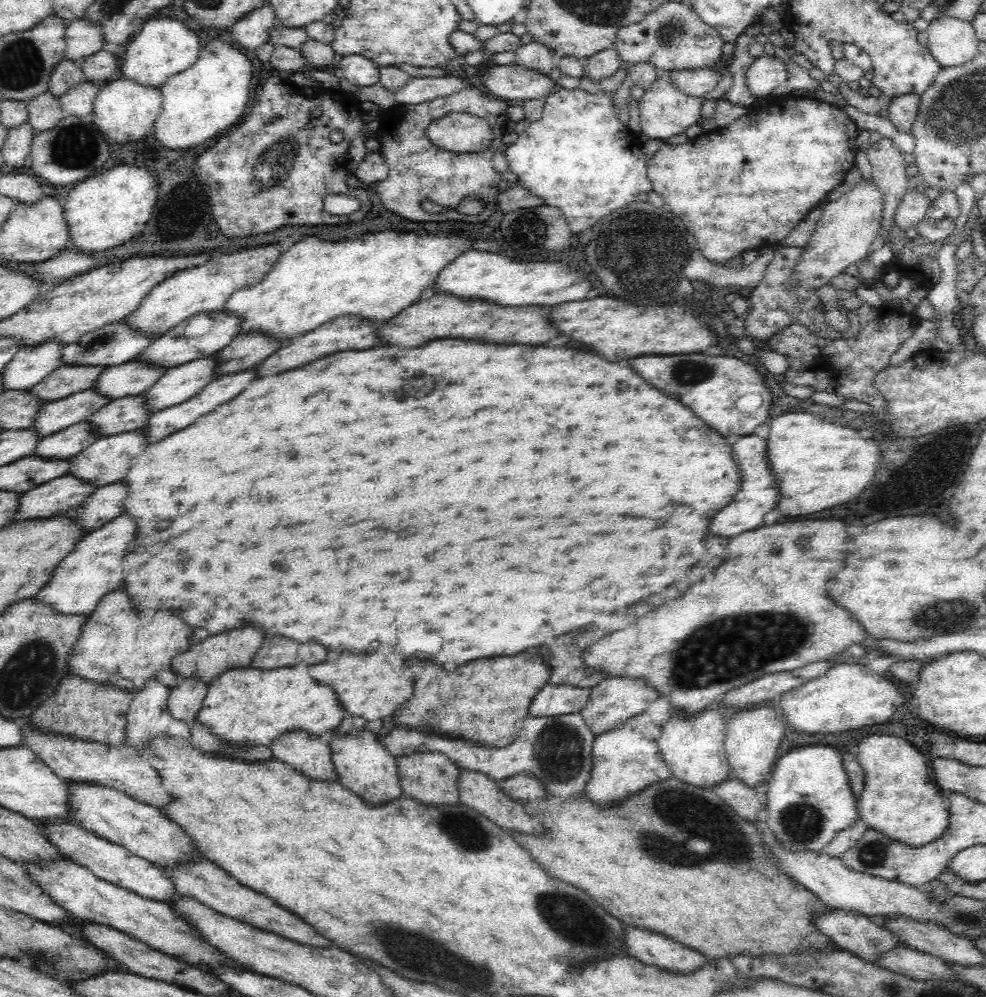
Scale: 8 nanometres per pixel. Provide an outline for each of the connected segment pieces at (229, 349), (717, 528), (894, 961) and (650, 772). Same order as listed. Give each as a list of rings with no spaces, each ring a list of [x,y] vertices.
[[[257,330],[240,333],[226,348],[217,352],[220,366],[217,374],[226,375],[252,369],[282,347],[282,342]]]
[[[746,436],[732,444],[732,454],[734,460],[740,464],[742,468],[742,486],[738,496],[734,498],[732,506],[726,506],[724,510],[720,510],[720,514],[716,514],[716,518],[710,524],[710,532],[712,534],[720,534],[720,536],[736,536],[748,530],[756,530],[760,528],[764,522],[764,517],[769,512],[776,509],[778,502],[778,482],[772,476],[769,460],[767,459],[767,438],[760,436]]]
[[[897,943],[892,950],[886,950],[884,954],[876,956],[875,964],[898,974],[905,974],[914,980],[930,980],[930,978],[958,979],[954,971],[944,965],[941,958],[912,950],[902,943]]]
[[[645,712],[628,718],[626,722],[618,724],[612,730],[606,730],[602,734],[594,734],[592,748],[592,770],[590,778],[584,784],[586,796],[596,802],[598,806],[616,804],[646,786],[666,780],[672,776],[671,770],[664,762],[663,756],[659,753],[658,739],[660,726],[654,724],[650,716]]]

